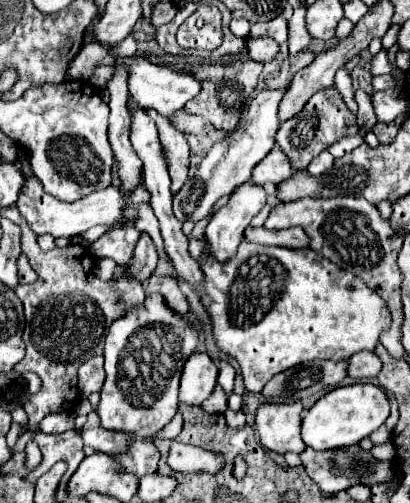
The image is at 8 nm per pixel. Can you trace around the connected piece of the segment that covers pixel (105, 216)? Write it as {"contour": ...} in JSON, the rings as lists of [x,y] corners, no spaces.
{"contour":[[[26,176],[20,196],[18,196],[18,210],[36,234],[50,232],[54,238],[60,238],[60,236],[72,238],[96,224],[102,224],[102,226],[136,224],[138,222],[138,206],[142,202],[150,204],[148,188],[144,186],[144,180],[140,180],[140,186],[136,186],[136,190],[132,190],[132,194],[124,194],[124,190],[120,190],[120,186],[108,186],[104,190],[96,190],[96,192],[88,194],[86,198],[80,198],[78,202],[68,204],[68,202],[62,202],[62,200],[46,194],[36,176]]]}

